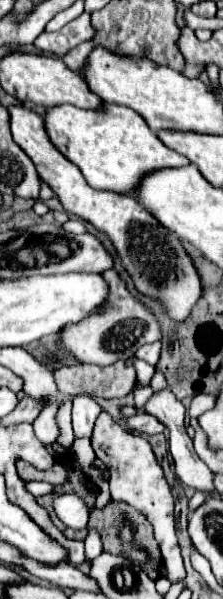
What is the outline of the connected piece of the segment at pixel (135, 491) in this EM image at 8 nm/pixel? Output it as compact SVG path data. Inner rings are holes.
M101 411L101 415L97 417L97 423L95 423L91 443L93 443L97 459L101 459L105 463L107 471L109 471L111 497L115 501L123 501L123 503L131 505L133 509L137 509L139 513L143 513L147 517L147 521L153 525L155 539L159 543L163 561L167 565L167 579L171 583L175 583L177 579L183 579L185 569L183 569L183 559L181 559L181 553L179 553L175 523L173 523L173 503L175 503L175 499L171 495L171 489L165 481L161 465L157 463L147 439L143 439L141 435L137 435L133 431L127 431L117 421L113 421L109 413Z

